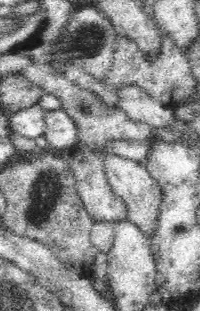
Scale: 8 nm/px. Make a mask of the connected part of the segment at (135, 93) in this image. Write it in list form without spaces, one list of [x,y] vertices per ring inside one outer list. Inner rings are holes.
[[[134,86],[122,88],[120,102],[116,106],[124,110],[132,120],[144,122],[150,128],[172,128],[176,120],[174,106],[162,104]]]

